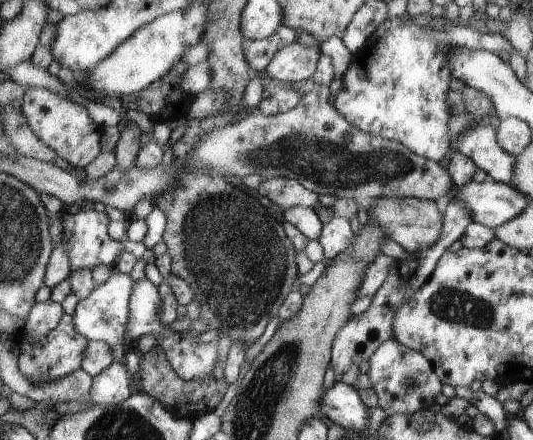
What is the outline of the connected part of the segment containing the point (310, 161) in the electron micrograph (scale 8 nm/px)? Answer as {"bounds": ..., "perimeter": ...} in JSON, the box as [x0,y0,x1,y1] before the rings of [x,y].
{"bounds":[187,53,456,209],"perimeter":[[[321,53],[316,73],[311,78],[314,88],[303,95],[292,110],[274,116],[266,116],[259,111],[247,113],[228,123],[227,126],[204,135],[196,151],[191,154],[192,159],[187,166],[191,166],[194,170],[215,169],[216,173],[237,175],[237,177],[255,173],[263,178],[289,178],[298,181],[311,191],[316,191],[317,194],[354,199],[366,209],[370,208],[373,200],[379,198],[419,198],[441,203],[451,199],[456,185],[452,182],[452,176],[439,165],[439,162],[425,159],[425,156],[409,151],[409,148],[402,143],[361,131],[329,104],[331,95],[329,86],[335,74],[332,59],[327,54]]]}

